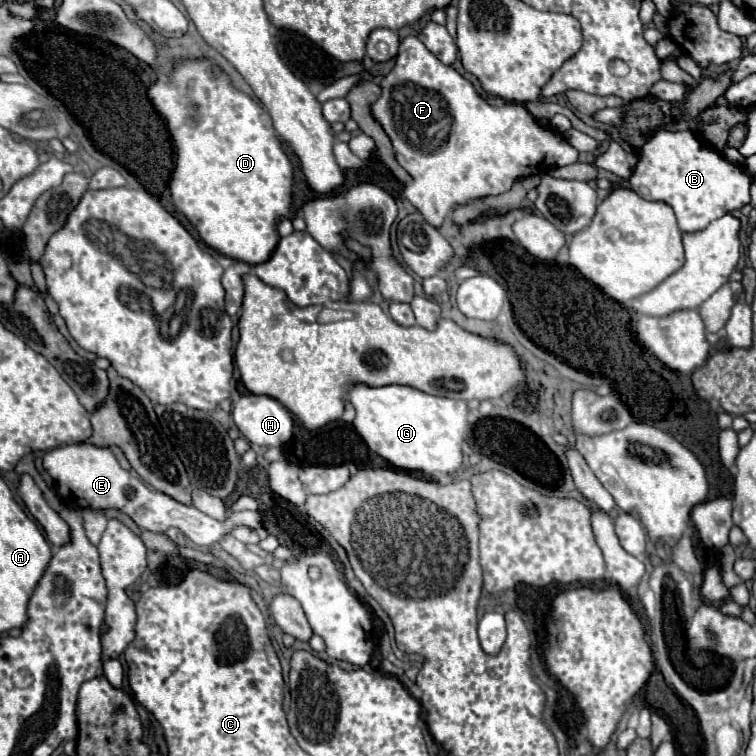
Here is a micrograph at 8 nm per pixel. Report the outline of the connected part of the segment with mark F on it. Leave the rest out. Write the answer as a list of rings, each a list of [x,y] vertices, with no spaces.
[[[414,35],[402,39],[400,43],[400,51],[398,51],[398,59],[396,59],[396,65],[394,69],[382,79],[382,95],[380,99],[372,105],[372,113],[374,117],[380,121],[380,125],[384,127],[384,131],[388,133],[388,137],[392,139],[392,145],[394,145],[394,151],[396,151],[396,159],[398,163],[412,175],[412,183],[404,189],[404,197],[424,215],[424,219],[432,225],[432,227],[440,227],[446,219],[446,215],[450,213],[450,209],[454,209],[456,205],[460,203],[470,203],[472,199],[478,199],[478,197],[486,197],[486,195],[500,195],[504,191],[508,191],[512,187],[512,183],[518,179],[518,177],[528,177],[528,175],[542,175],[546,171],[550,171],[552,167],[562,167],[562,165],[572,165],[578,161],[578,151],[570,145],[570,141],[566,137],[562,137],[556,129],[552,127],[544,127],[542,123],[538,123],[522,103],[514,103],[514,101],[508,101],[506,105],[502,107],[496,107],[496,105],[490,105],[482,99],[482,95],[474,89],[474,85],[462,77],[452,65],[444,65],[436,55],[432,55]]]

